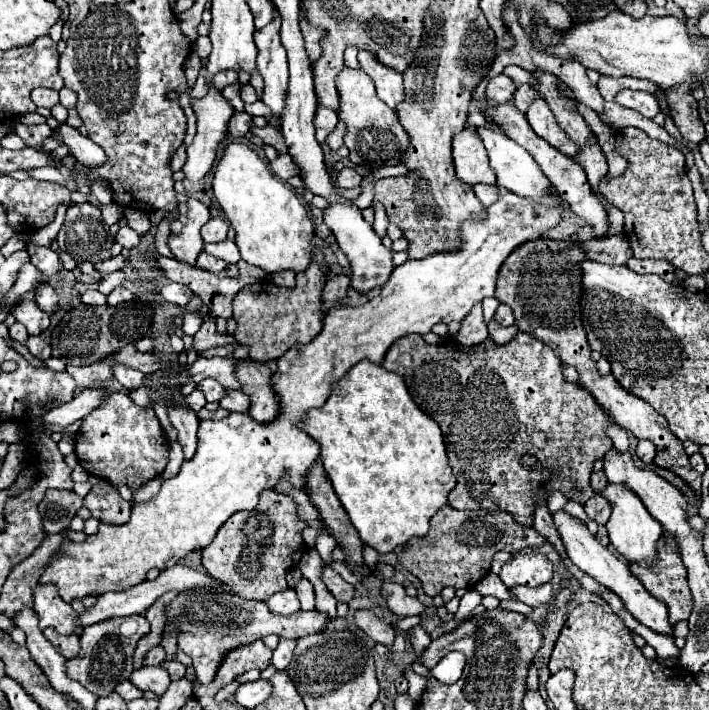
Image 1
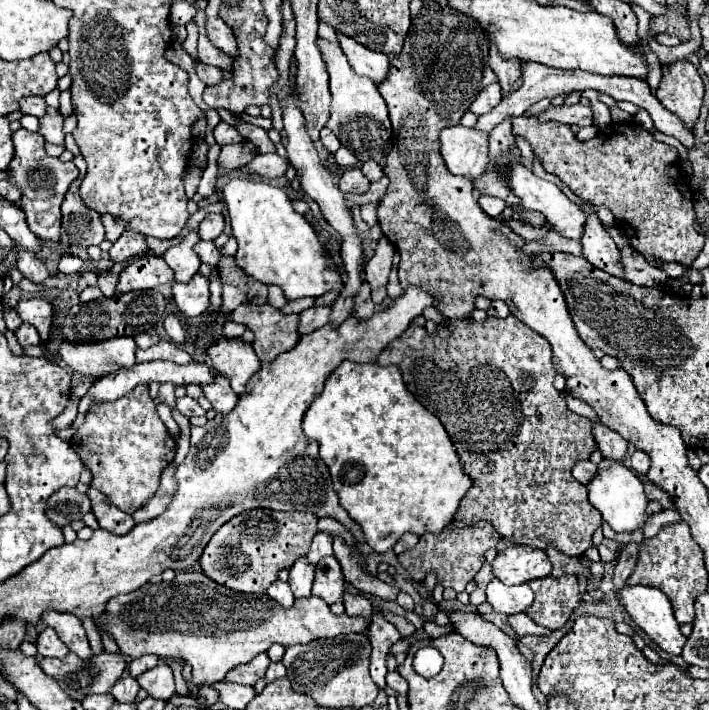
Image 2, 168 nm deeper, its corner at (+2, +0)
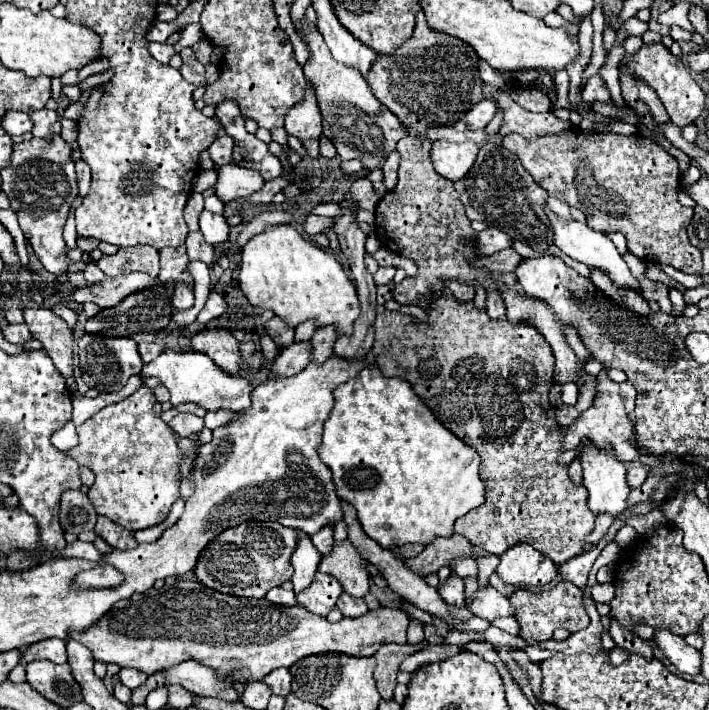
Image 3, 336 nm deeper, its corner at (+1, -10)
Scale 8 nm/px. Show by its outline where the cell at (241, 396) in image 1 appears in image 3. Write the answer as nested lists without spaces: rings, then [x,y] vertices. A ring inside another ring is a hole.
[[[165,349],[163,355],[157,357],[157,363],[143,365],[141,371],[143,377],[157,377],[171,393],[171,405],[177,407],[179,403],[191,401],[201,405],[207,411],[245,411],[251,403],[249,395],[253,391],[253,385],[249,385],[243,377],[231,377],[225,371],[221,371],[207,355],[201,355],[197,351],[191,353],[177,353],[171,349]]]

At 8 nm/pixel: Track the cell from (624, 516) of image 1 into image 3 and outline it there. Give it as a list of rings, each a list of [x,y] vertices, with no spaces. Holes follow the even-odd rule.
[[[589,445],[583,451],[579,451],[579,461],[583,465],[583,485],[589,491],[589,499],[587,499],[589,509],[595,515],[609,513],[615,519],[625,519],[627,513],[629,513],[627,497],[631,493],[631,487],[627,485],[627,479],[625,479],[625,473],[627,473],[625,465],[621,461],[617,461],[611,453],[603,453],[603,451],[595,449],[593,445]]]

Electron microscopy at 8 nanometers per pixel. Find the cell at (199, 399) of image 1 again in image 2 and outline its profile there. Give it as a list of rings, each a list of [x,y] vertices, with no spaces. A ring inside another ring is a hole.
[[[182,397],[176,401],[176,407],[178,411],[184,415],[184,417],[194,417],[194,415],[204,415],[206,411],[198,405],[198,401],[192,401],[192,397]]]

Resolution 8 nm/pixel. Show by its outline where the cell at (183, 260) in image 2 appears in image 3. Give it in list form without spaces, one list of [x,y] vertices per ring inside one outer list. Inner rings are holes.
[[[175,281],[173,285],[173,307],[177,309],[189,309],[195,303],[195,295],[189,289],[189,283],[185,281]]]

